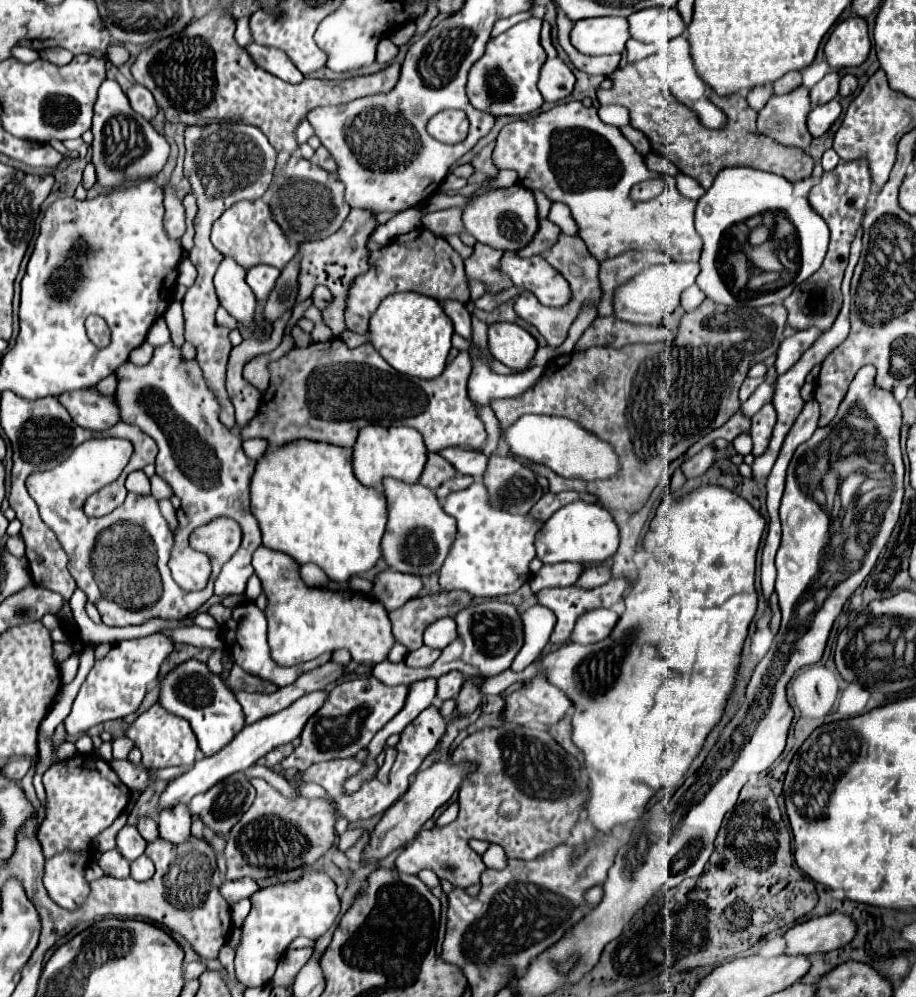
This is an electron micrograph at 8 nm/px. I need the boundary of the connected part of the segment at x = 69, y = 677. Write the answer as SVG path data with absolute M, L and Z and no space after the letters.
M71 655L69 659L65 659L61 665L59 665L59 673L61 673L61 681L65 685L69 685L73 679L75 679L75 673L77 673L77 667L79 667L79 655Z

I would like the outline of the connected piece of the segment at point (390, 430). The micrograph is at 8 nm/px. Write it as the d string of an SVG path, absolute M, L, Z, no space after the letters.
M369 425L359 431L353 447L353 471L365 487L381 487L383 479L393 477L403 483L417 483L427 461L427 449L421 435L409 427L379 427Z

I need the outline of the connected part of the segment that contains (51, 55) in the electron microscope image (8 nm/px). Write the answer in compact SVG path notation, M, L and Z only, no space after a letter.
M45 49L45 51L41 51L41 57L55 65L65 65L73 59L73 53L67 49Z

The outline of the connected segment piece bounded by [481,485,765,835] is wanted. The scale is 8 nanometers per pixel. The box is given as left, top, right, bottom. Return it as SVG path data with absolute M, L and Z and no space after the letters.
M707 485L707 487L699 487L693 493L689 493L687 497L679 499L679 501L671 501L669 497L663 499L663 503L657 509L655 519L651 521L649 533L645 535L645 551L649 553L649 559L645 563L645 567L639 571L639 577L635 581L635 585L631 587L631 591L625 595L625 611L619 617L617 625L613 627L611 635L599 643L591 643L591 645L581 645L581 643L569 643L563 645L557 651L551 651L547 655L543 655L543 659L531 663L525 671L521 673L513 673L511 669L503 671L499 677L491 677L483 683L483 693L485 695L495 695L495 693L503 693L511 683L529 683L533 679L537 679L537 675L543 675L549 683L553 683L555 687L559 687L569 701L575 707L571 725L571 741L583 751L583 769L589 777L589 801L587 801L587 819L593 823L597 835L609 835L611 829L615 825L623 825L627 827L631 821L641 819L645 805L649 803L649 799L663 787L675 787L679 781L685 779L689 765L693 763L693 759L699 755L699 751L703 749L703 743L707 739L707 735L713 731L713 727L721 721L727 701L735 689L735 681L737 681L737 671L741 665L741 653L743 653L743 645L749 633L749 625L757 613L757 589L755 589L755 555L759 549L759 541L765 529L765 519L739 495L717 487L717 485Z

